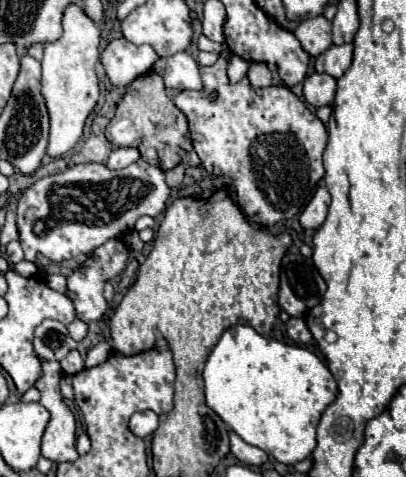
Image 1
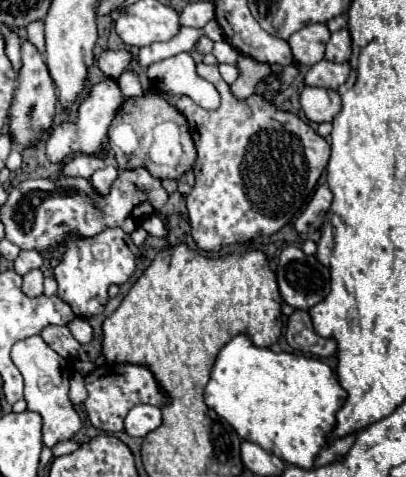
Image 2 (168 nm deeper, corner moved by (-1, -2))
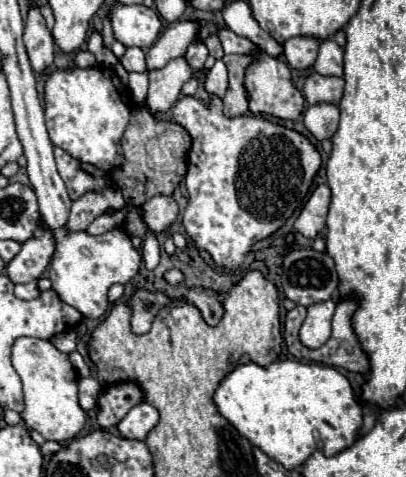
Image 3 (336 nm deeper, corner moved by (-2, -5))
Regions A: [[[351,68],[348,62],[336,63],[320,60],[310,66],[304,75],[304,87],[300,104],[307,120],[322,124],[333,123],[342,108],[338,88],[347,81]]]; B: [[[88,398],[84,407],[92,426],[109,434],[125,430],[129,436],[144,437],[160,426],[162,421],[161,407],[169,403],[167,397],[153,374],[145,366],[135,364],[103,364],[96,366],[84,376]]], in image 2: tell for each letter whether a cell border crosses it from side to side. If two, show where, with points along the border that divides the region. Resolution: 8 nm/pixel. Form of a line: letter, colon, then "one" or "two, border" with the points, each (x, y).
A: two, border (306, 86), (329, 87), (336, 91)
B: two, border (160, 409), (151, 403), (135, 405), (124, 416), (124, 429)

